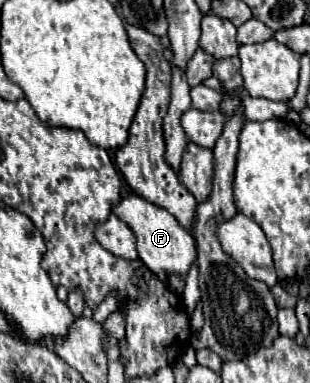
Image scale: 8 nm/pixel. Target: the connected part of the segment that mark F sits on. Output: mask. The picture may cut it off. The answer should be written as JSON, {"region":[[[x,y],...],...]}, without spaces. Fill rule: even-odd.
{"region":[[[127,193],[121,197],[117,205],[113,205],[113,213],[129,225],[137,239],[137,253],[139,259],[161,279],[167,281],[169,275],[179,273],[185,275],[189,271],[189,265],[197,259],[197,249],[195,249],[195,239],[193,235],[179,225],[179,221],[163,207],[153,205],[145,201],[137,193]]]}

